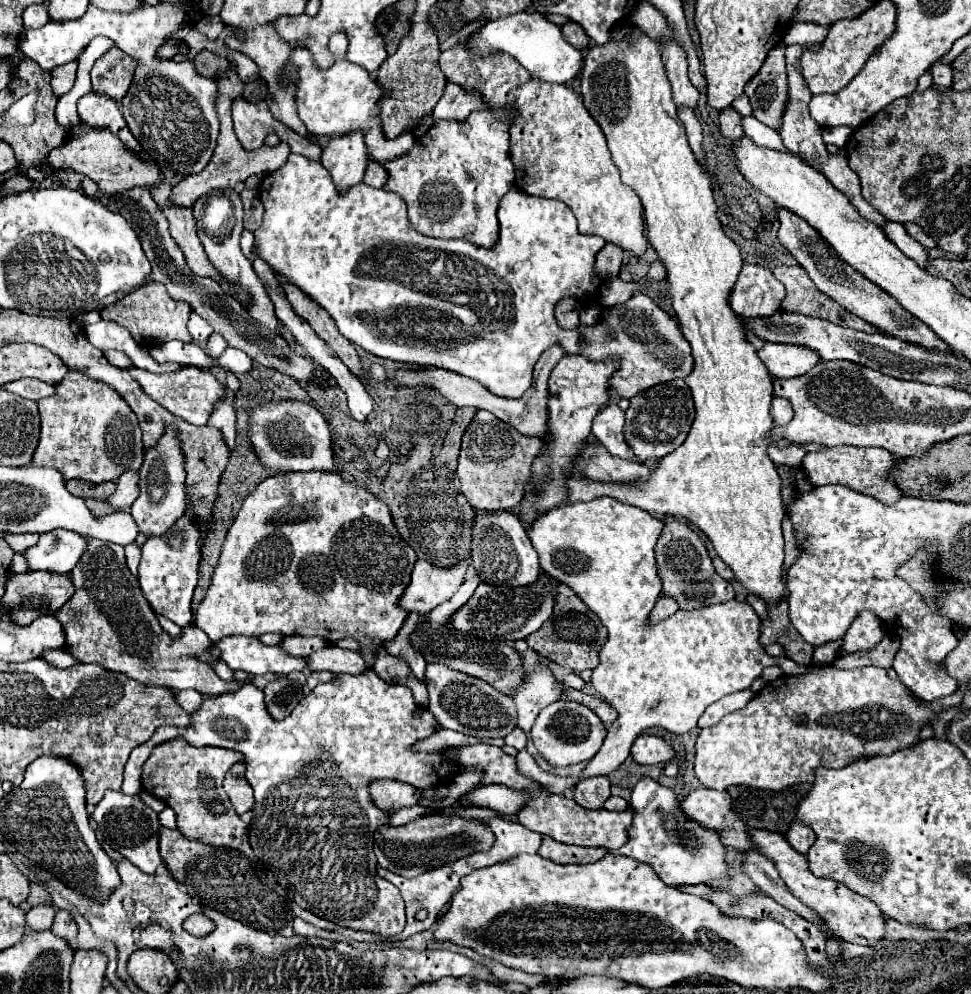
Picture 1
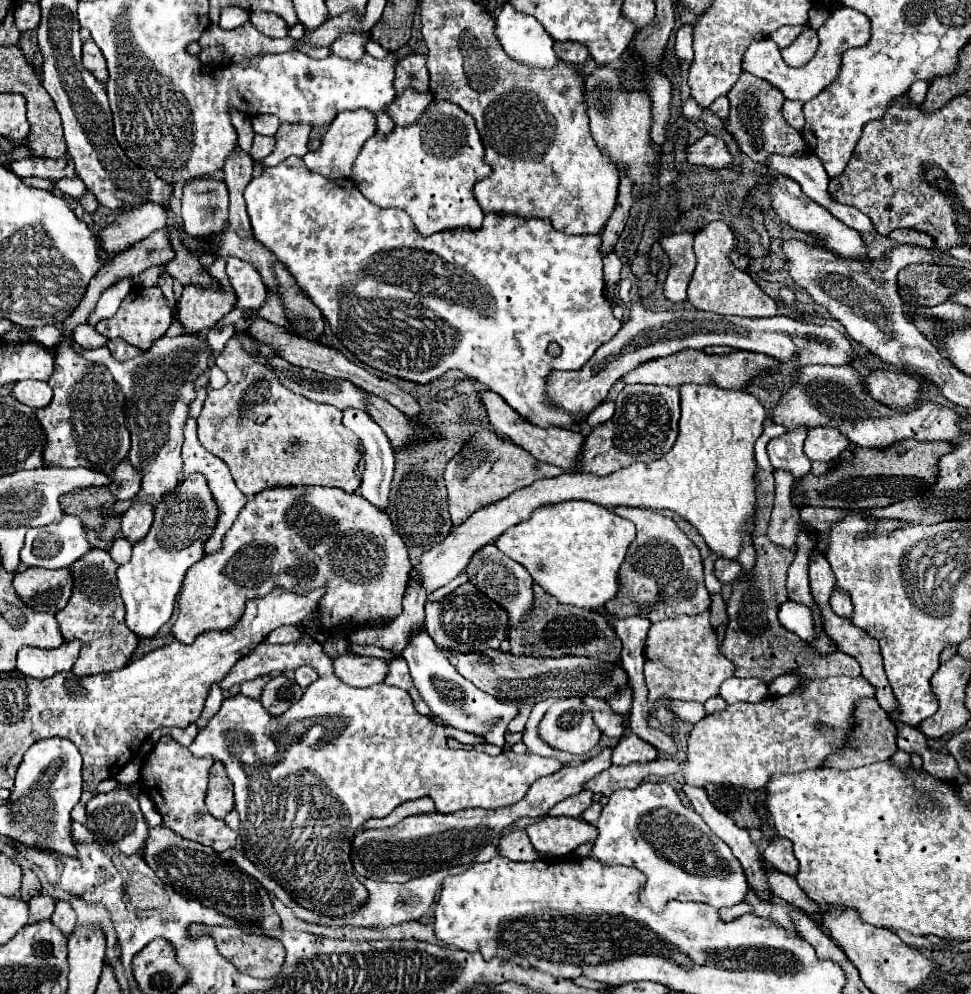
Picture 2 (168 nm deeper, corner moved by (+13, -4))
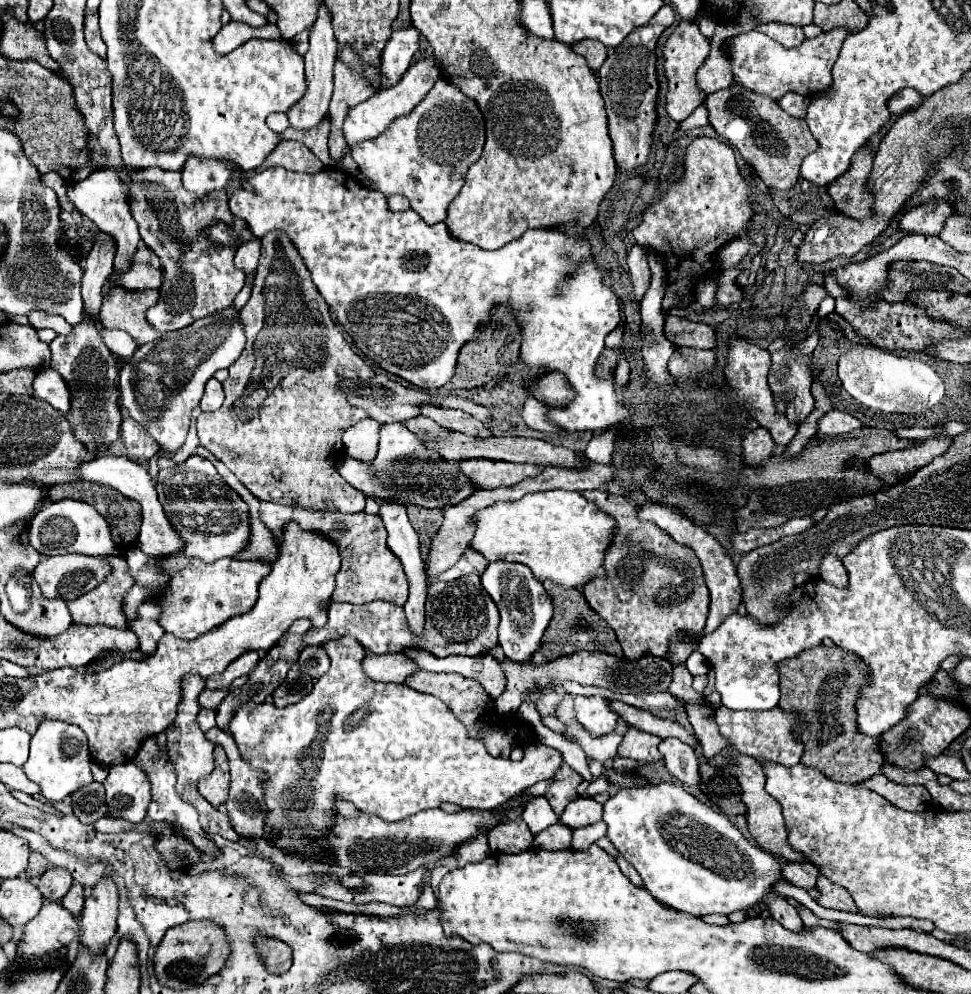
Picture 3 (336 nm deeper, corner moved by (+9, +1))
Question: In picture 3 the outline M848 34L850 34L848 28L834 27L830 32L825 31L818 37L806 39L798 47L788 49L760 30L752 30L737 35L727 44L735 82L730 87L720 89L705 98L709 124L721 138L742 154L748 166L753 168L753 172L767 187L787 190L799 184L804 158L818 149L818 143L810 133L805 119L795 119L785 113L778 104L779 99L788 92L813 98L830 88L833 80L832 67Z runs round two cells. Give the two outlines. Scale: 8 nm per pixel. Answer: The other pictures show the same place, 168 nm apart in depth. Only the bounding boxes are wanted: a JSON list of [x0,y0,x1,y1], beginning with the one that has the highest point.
[[727,27,848,101],[705,82,818,190]]

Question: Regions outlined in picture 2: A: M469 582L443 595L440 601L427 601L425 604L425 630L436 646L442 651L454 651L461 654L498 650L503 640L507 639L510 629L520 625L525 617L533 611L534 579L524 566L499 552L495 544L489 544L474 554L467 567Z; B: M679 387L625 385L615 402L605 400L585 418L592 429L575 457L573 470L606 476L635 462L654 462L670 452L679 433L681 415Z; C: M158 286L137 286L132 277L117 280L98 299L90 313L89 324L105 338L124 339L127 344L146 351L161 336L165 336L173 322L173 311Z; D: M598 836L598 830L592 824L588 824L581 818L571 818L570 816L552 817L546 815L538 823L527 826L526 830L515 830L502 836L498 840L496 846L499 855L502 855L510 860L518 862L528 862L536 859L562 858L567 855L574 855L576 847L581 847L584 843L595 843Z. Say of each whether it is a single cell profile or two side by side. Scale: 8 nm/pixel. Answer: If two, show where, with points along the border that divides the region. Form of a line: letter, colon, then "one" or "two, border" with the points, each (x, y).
A: two, border (469, 582), (505, 611), (509, 629)
B: two, border (615, 402), (612, 415), (592, 430)
C: two, border (134, 284), (123, 297), (116, 311), (110, 317), (100, 319), (93, 327)
D: two, border (526, 830), (533, 849), (543, 856)

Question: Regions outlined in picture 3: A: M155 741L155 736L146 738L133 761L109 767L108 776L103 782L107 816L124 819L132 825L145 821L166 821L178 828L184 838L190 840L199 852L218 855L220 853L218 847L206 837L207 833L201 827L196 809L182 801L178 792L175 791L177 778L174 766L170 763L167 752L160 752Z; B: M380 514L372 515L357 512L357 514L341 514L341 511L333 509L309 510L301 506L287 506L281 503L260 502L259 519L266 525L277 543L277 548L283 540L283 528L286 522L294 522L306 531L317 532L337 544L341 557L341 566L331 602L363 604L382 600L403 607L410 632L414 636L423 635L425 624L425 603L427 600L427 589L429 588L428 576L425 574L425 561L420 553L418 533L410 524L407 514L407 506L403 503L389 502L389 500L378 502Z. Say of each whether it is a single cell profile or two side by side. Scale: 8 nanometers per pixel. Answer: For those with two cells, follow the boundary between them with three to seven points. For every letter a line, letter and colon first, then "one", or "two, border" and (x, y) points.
A: two, border (133, 759), (133, 762), (144, 771), (150, 783), (150, 799), (146, 811), (146, 820)
B: two, border (379, 514), (385, 527), (387, 546), (401, 563), (409, 586), (403, 606)

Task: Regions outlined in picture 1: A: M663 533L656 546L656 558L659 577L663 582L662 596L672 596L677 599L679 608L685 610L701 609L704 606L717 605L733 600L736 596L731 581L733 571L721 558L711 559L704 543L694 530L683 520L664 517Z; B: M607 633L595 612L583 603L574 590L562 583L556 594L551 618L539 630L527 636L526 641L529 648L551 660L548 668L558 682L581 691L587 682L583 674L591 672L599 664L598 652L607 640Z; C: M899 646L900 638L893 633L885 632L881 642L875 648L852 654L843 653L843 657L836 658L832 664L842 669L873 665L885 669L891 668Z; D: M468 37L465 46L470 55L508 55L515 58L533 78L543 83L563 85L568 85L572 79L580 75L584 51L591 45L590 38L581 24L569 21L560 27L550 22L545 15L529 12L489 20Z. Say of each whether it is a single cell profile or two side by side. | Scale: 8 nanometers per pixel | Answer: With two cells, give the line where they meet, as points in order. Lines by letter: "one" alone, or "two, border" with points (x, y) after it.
A: two, border (712, 559), (711, 563), (714, 569), (730, 582)
B: two, border (551, 661), (557, 663), (566, 671), (570, 670), (582, 675)
C: one
D: two, border (560, 27), (561, 35), (583, 51)

